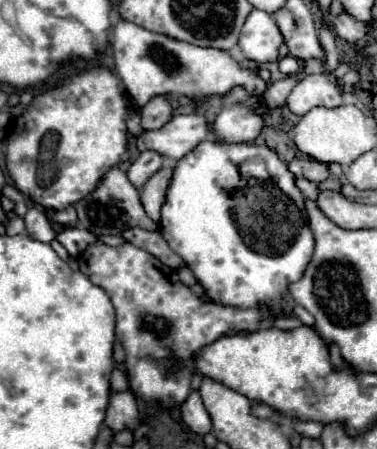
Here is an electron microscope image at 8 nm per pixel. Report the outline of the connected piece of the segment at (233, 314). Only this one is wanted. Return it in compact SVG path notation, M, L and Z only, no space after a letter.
M102 241L88 245L78 257L88 279L102 287L116 307L116 339L126 351L126 375L130 389L144 401L154 401L162 409L178 407L190 395L190 381L196 373L194 355L226 335L228 331L256 331L260 311L214 305L200 299L180 281L162 271L160 261L148 251L122 243L110 247Z

